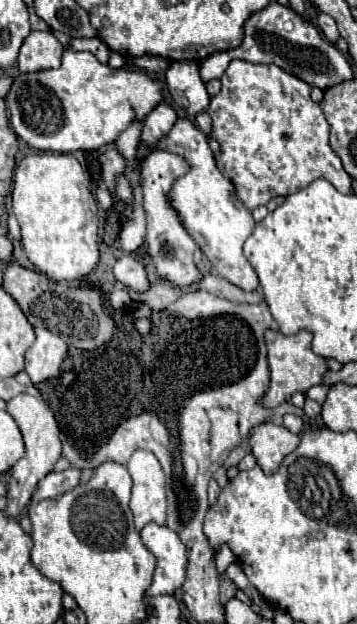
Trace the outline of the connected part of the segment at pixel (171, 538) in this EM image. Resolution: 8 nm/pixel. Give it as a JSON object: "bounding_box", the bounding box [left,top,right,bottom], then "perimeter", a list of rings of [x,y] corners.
{"bounding_box":[142,524,188,596],"perimeter":[[[148,524],[142,532],[144,546],[156,556],[156,572],[152,586],[148,588],[148,596],[174,594],[176,588],[184,584],[186,568],[188,568],[188,548],[180,540],[180,536],[160,524]]]}

